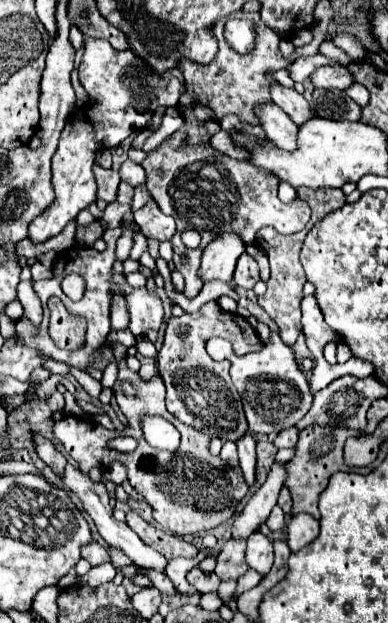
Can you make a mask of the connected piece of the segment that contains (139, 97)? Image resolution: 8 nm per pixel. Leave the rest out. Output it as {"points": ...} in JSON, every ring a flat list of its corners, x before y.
{"points":[[97,38,85,40,85,54,79,66,79,80,85,86,91,100,81,112,73,114,67,120,61,132,59,146,53,156,53,186,57,198,51,204,51,210,35,218,35,222,31,222,29,226,29,240,33,240,35,244,43,244,49,238,57,236,83,208,95,202,97,184,91,168,95,164,95,152,99,148,119,146,129,134,147,126,151,114,159,106,177,106,185,86,179,68,169,70,167,74,163,74,163,78,151,74,155,82,129,82,127,70,131,66,137,68,139,72,151,74,151,70,147,70,147,64,133,50,119,52,107,40,97,40]]}

